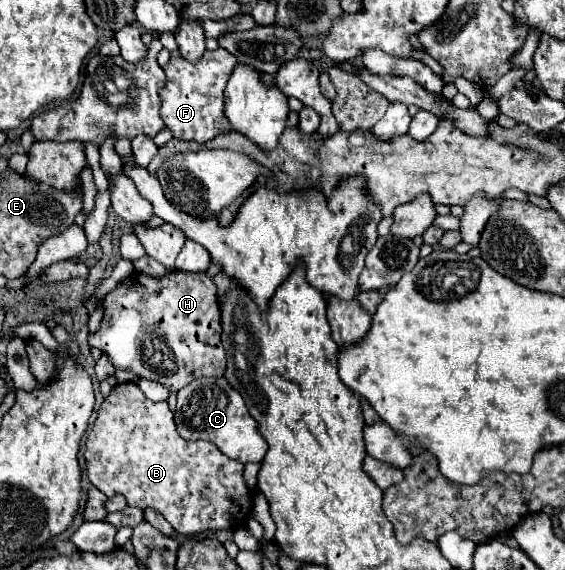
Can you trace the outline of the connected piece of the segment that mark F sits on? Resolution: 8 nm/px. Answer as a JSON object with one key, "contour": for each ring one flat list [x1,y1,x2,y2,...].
{"contour":[[225,49,205,51,199,63,185,61,177,51,171,53,171,63,165,67,167,83,159,91,161,95,161,119,171,129,173,137,179,141,197,141,199,145,211,141,213,137,231,131,223,115,223,91,229,75,239,65,235,55]]}

